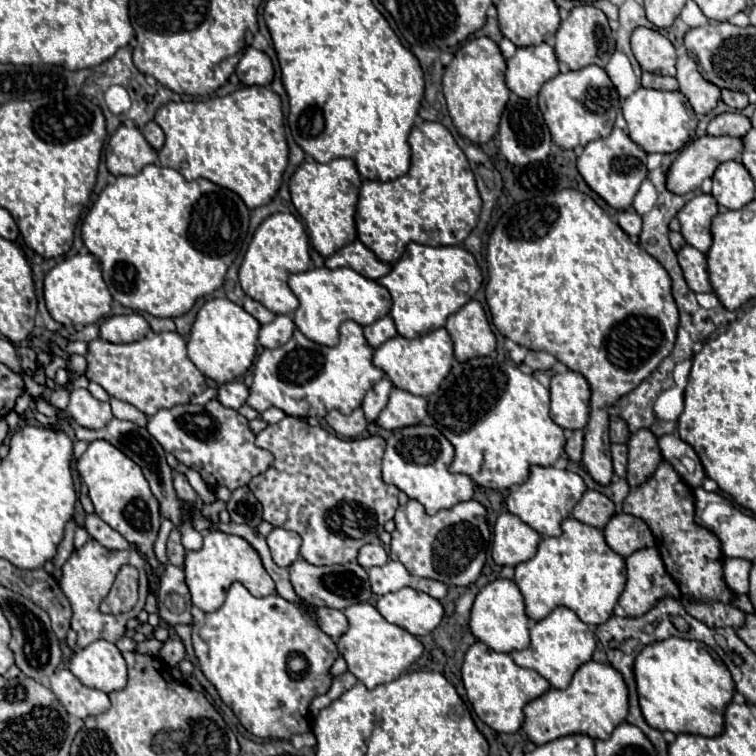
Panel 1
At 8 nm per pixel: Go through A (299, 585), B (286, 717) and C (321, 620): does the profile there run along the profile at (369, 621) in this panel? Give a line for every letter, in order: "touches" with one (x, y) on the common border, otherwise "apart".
A: touches (356, 602)
B: touches (337, 648)
C: touches (347, 625)

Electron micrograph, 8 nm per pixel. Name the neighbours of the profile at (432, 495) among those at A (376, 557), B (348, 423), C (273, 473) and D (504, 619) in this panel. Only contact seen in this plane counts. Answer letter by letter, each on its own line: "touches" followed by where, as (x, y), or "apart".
A: apart
B: apart
C: touches (380, 470)
D: apart

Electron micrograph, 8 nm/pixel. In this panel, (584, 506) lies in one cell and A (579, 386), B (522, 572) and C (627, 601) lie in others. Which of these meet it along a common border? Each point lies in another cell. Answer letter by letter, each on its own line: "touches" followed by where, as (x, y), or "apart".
A: apart
B: touches (585, 523)
C: apart

